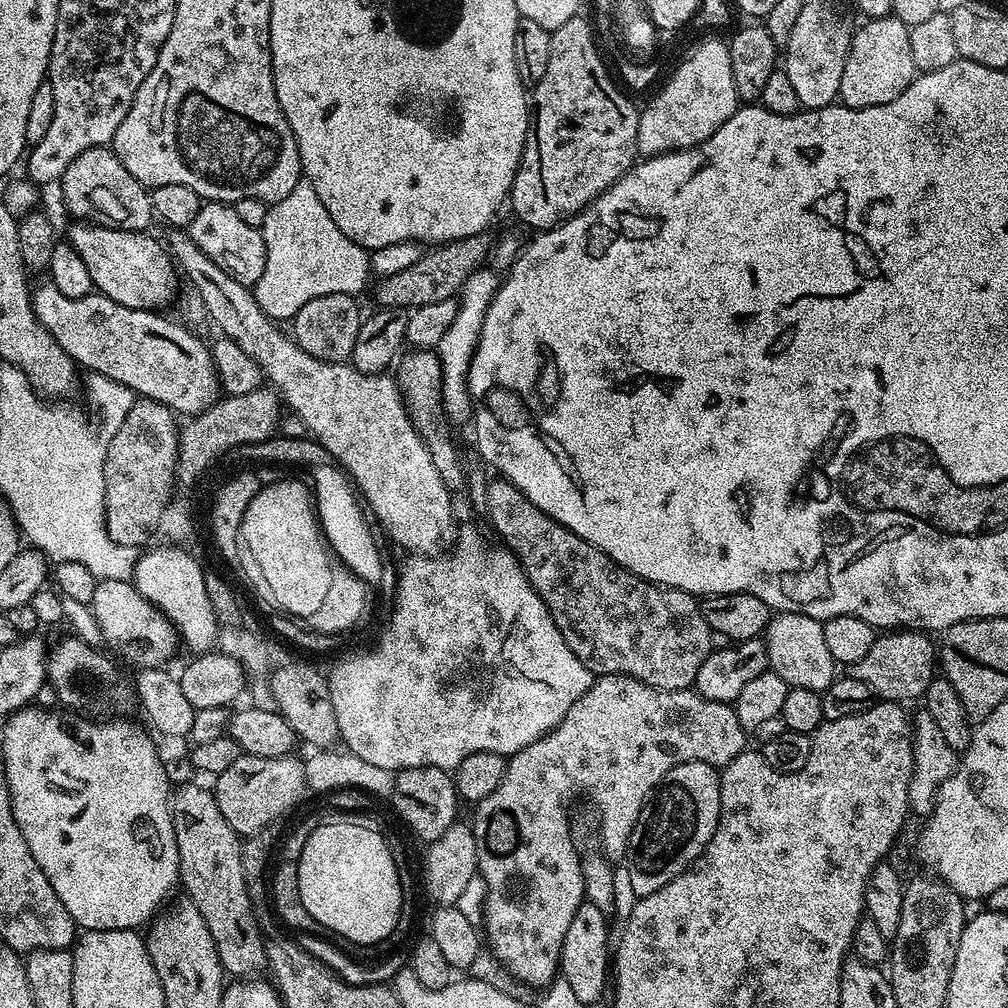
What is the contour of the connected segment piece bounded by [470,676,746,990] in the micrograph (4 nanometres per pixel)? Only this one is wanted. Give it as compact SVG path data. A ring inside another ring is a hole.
M596 676L592 681L590 690L586 690L586 694L582 694L582 698L578 698L578 702L574 702L574 706L570 708L566 718L562 718L558 727L551 728L542 738L538 738L538 742L518 750L510 757L506 763L506 774L502 778L502 786L498 786L498 790L494 790L494 794L490 794L490 798L479 800L474 808L476 813L470 817L472 833L478 846L476 871L479 879L481 881L484 879L484 888L488 891L484 896L482 932L487 943L488 940L492 943L491 955L500 961L506 969L507 975L509 972L510 975L517 976L522 983L529 984L532 988L540 988L539 990L547 989L548 985L557 979L562 938L566 938L566 930L570 926L570 921L574 918L574 910L578 910L578 906L585 903L582 866L580 865L581 853L578 849L576 850L576 844L572 841L572 828L568 825L568 807L571 806L572 799L579 792L585 792L596 803L596 808L600 811L599 847L602 849L604 856L608 858L623 857L628 851L628 840L632 837L632 831L638 822L640 812L648 803L652 793L663 782L665 774L674 766L682 766L686 762L702 762L709 764L711 768L722 770L731 760L738 758L740 752L745 751L744 736L746 736L746 730L742 726L742 722L738 722L738 714L732 704L707 700L699 696L694 690L686 688L673 692L658 690L654 686L644 684L642 681L629 676Z

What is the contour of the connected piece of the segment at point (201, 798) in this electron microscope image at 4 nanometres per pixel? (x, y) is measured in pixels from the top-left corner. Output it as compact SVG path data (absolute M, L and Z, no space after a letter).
M184 784L175 789L172 801L172 821L178 842L180 859L180 884L188 891L187 899L206 918L210 938L214 938L218 958L225 973L232 978L240 978L243 972L260 974L268 968L266 936L256 925L252 913L252 896L248 893L249 881L242 874L240 857L241 837L222 818L218 802L211 791L196 784Z

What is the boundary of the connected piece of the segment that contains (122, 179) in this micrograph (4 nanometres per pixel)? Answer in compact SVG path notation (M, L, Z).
M111 147L91 148L78 154L78 158L66 166L66 174L58 182L59 188L69 214L76 216L72 218L131 232L151 229L154 213L149 189L140 184L138 178L134 178L134 174L122 166L122 162L118 162Z

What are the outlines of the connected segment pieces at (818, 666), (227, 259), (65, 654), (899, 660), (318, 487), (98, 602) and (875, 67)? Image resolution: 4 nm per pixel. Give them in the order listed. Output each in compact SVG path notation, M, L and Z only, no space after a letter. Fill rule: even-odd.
M782 612L769 619L768 627L765 628L762 639L768 655L768 668L774 674L778 674L778 678L782 678L782 682L786 682L789 688L805 688L823 694L836 679L838 665L832 659L830 649L826 647L826 634L821 621L810 618L801 612Z
M219 202L201 203L198 214L194 214L194 222L190 222L186 229L188 236L218 266L218 270L226 270L234 282L242 282L255 286L258 278L262 278L262 270L266 270L266 242L263 231L247 222L242 222L238 210L231 204Z
M68 634L65 640L60 640L56 645L51 645L48 653L48 678L47 683L54 686L57 691L59 703L65 709L71 710L76 714L83 714L89 718L108 718L119 708L128 708L134 704L134 688L131 683L124 681L122 673L116 669L112 662L111 655L103 656L104 652L99 648L91 648L86 642L77 639L76 636Z
M888 630L877 635L874 646L870 646L862 662L850 668L850 675L866 682L866 686L884 702L919 701L937 672L937 645L931 635L920 630Z
M334 464L313 469L311 476L313 501L324 537L341 561L366 585L373 586L383 578L384 564L351 479Z
M101 580L94 590L91 610L102 628L104 643L113 653L121 652L128 660L137 660L144 668L167 665L178 648L176 627L150 601L138 594L136 585L127 580Z
M894 15L877 20L865 19L863 23L852 33L846 70L842 70L838 100L848 108L869 108L894 102L894 98L898 98L898 94L902 94L902 90L906 90L918 75L910 51L909 25Z

